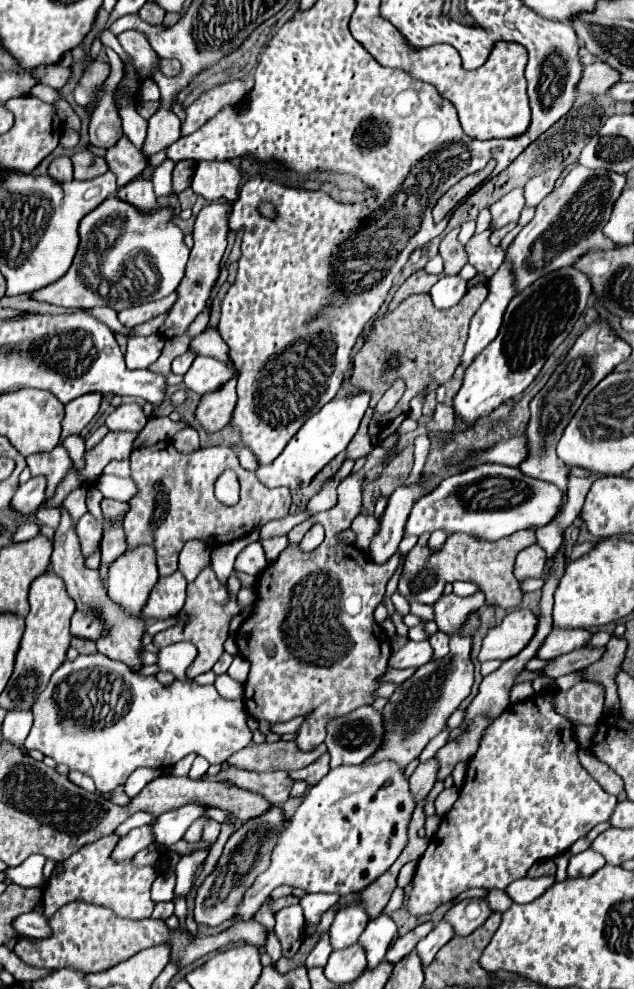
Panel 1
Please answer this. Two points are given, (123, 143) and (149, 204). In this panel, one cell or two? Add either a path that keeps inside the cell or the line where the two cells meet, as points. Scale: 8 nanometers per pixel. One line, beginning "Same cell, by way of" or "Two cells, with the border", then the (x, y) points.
Two cells, with the border (119, 189), (122, 186), (125, 186), (128, 182), (131, 182), (138, 174), (143, 173)

